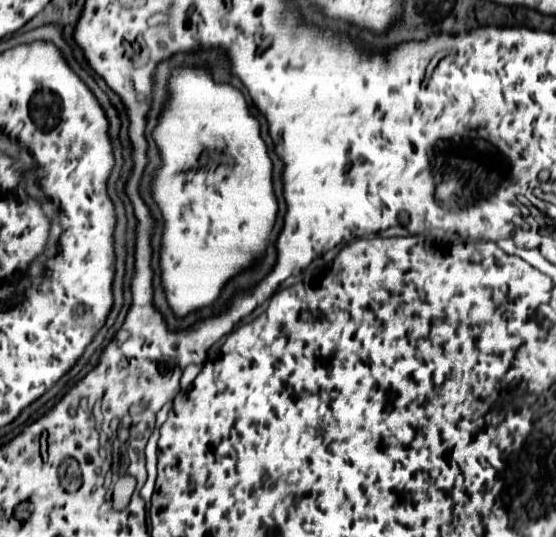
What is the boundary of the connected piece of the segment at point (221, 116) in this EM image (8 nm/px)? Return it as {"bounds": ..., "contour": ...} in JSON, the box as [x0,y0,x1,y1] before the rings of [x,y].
{"bounds":[153,67,277,317],"contour":[[[193,67],[175,69],[171,79],[169,79],[169,89],[171,89],[171,97],[167,101],[167,107],[165,107],[161,119],[159,119],[159,125],[153,131],[157,147],[163,153],[163,167],[157,171],[155,181],[153,181],[153,197],[155,197],[157,205],[161,207],[163,221],[165,221],[163,245],[161,245],[161,279],[163,279],[163,287],[167,291],[167,301],[169,301],[171,309],[179,317],[183,317],[189,311],[195,311],[195,309],[201,309],[205,305],[211,305],[219,297],[219,291],[223,289],[227,279],[231,279],[241,269],[247,269],[257,257],[263,255],[265,241],[269,239],[271,227],[275,223],[277,199],[273,195],[273,185],[271,185],[271,159],[269,159],[267,147],[265,147],[265,143],[263,143],[263,139],[259,135],[259,121],[249,113],[247,103],[243,103],[241,91],[231,87],[231,85],[225,85],[225,83],[215,83],[205,69],[193,69]]]}

